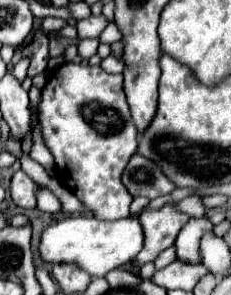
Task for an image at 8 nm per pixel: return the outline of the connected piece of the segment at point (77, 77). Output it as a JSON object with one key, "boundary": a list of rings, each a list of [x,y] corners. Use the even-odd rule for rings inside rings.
{"boundary":[[[63,63],[51,71],[47,85],[41,89],[39,121],[47,147],[55,157],[55,177],[87,207],[95,217],[117,219],[129,215],[133,197],[125,189],[121,175],[129,157],[137,151],[137,127],[133,125],[129,105],[123,93],[123,75],[109,75],[101,67],[83,63]]]}

